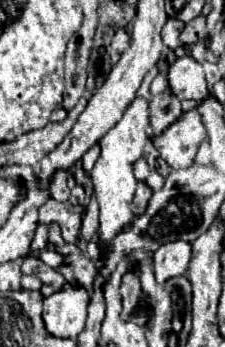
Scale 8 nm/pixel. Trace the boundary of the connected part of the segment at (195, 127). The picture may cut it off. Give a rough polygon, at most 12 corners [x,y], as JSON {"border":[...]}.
{"border":[[190,110],[154,138],[172,168],[188,168],[206,130]]}

